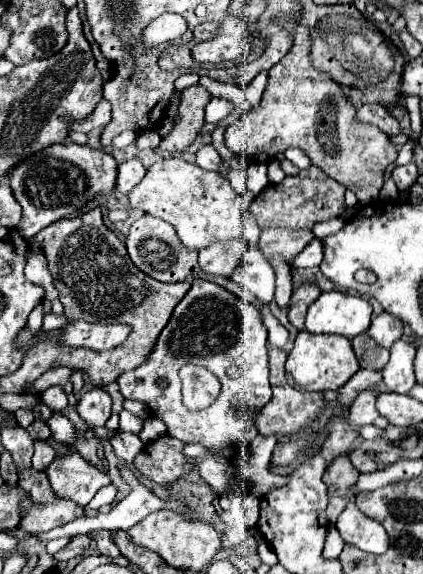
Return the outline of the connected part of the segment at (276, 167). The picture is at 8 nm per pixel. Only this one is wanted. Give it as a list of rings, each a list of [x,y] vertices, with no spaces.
[[[272,159],[270,163],[268,163],[268,179],[270,179],[270,183],[282,183],[284,181],[284,171],[280,169],[280,161],[278,159]]]

